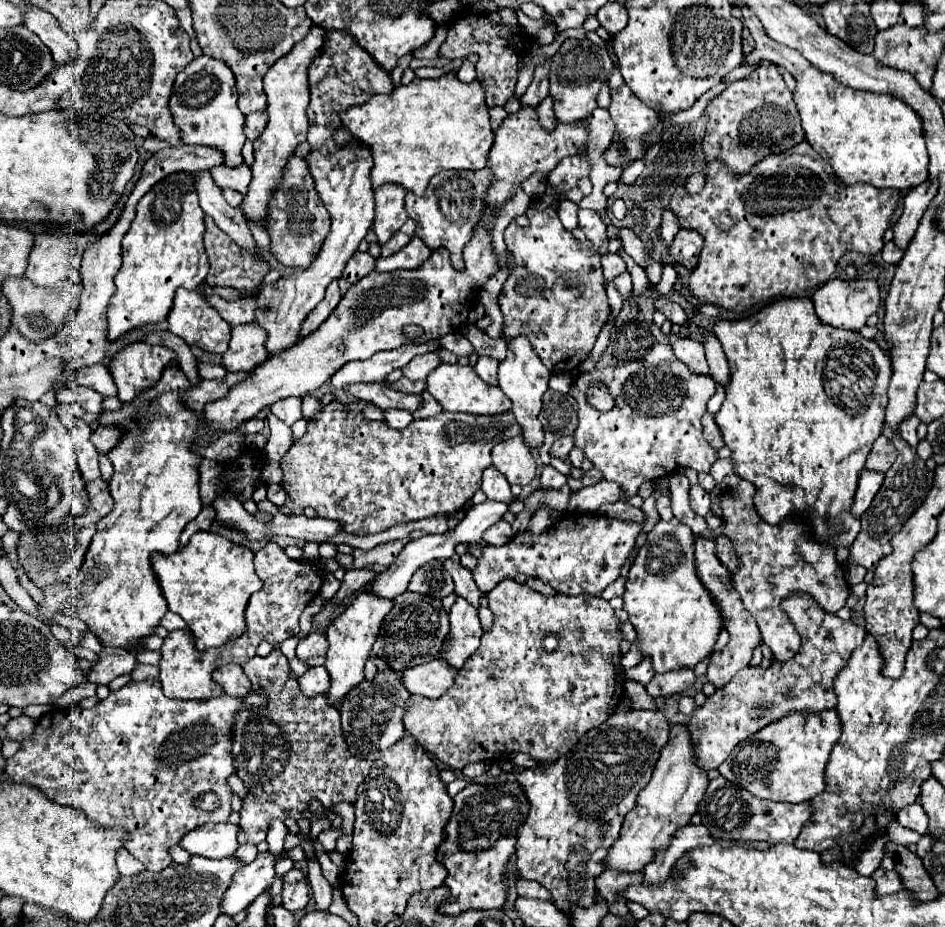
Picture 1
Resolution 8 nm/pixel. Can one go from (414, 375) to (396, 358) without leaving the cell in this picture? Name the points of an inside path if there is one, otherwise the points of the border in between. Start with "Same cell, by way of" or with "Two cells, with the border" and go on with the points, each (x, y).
Two cells, with the border (400, 372), (405, 365), (409, 364), (409, 361), (413, 360), (413, 357), (416, 357), (417, 355), (424, 355), (425, 353), (431, 351), (437, 352)

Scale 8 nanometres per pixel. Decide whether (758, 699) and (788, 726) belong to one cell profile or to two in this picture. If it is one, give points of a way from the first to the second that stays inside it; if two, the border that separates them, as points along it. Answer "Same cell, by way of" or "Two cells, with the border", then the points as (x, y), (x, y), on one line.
Two cells, with the border (744, 740), (767, 725), (773, 724), (773, 721), (781, 720), (787, 713), (825, 712)

